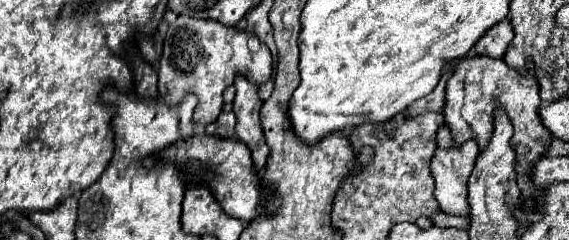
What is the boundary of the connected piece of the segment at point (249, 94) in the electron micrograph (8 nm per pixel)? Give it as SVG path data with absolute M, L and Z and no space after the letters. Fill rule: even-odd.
M242 76L234 82L234 86L236 86L236 98L234 98L236 134L252 150L254 172L260 172L266 164L266 156L270 154L270 148L264 142L264 134L260 126L262 100L258 96L258 86Z

